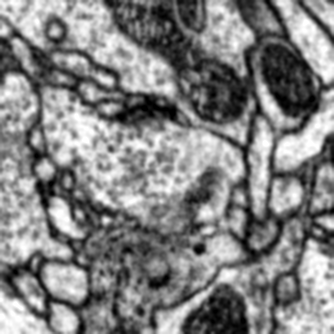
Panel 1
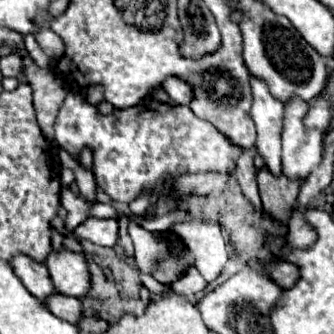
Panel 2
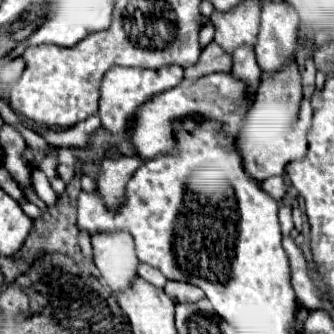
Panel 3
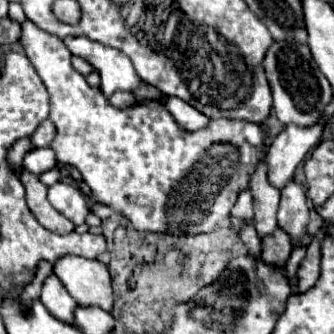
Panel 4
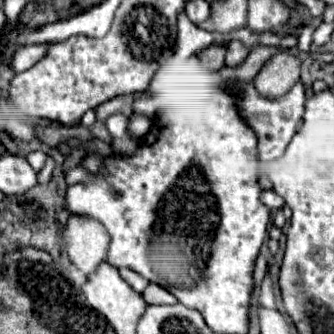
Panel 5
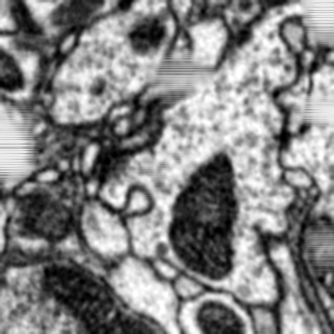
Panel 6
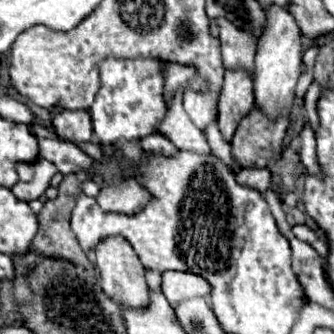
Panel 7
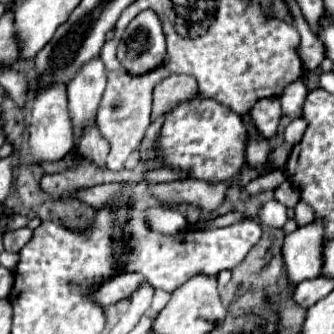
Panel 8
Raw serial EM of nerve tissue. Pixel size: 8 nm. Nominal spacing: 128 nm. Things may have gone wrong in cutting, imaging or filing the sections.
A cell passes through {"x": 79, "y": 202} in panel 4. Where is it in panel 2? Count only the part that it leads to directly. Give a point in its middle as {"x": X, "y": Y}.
{"x": 102, "y": 232}

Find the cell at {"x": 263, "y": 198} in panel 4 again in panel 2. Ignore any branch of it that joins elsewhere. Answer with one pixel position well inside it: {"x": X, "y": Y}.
{"x": 268, "y": 113}

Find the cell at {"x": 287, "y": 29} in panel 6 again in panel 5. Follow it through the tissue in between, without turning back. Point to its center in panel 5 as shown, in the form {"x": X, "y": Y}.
{"x": 277, "y": 77}

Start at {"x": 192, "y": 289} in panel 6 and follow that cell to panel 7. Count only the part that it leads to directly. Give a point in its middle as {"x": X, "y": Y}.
{"x": 177, "y": 287}

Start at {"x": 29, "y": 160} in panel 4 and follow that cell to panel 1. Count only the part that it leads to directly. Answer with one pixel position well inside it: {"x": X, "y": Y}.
{"x": 45, "y": 169}

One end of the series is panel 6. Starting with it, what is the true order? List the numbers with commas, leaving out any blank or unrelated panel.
6, 5, 3, 7, 8, 2, 1, 4

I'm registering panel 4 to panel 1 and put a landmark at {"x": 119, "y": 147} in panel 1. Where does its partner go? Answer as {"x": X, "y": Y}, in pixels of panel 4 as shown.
{"x": 126, "y": 135}

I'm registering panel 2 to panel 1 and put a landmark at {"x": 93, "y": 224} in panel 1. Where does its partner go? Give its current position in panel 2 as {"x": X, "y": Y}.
{"x": 110, "y": 222}

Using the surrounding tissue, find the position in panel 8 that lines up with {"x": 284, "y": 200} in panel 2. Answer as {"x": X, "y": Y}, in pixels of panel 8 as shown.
{"x": 65, "y": 214}

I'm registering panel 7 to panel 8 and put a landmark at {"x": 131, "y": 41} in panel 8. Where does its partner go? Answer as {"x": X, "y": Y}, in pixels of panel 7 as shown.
{"x": 199, "y": 30}

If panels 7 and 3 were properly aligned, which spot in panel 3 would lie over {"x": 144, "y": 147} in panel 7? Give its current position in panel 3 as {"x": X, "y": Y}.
{"x": 149, "y": 159}

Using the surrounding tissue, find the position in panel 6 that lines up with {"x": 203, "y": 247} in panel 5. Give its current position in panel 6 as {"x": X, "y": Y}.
{"x": 235, "y": 237}

